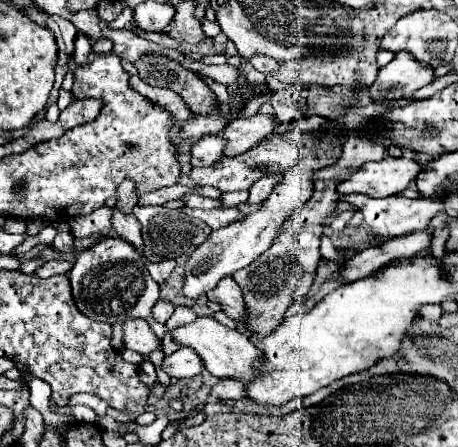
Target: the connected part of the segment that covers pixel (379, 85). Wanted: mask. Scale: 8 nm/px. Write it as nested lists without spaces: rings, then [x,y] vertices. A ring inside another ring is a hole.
[[[398,53],[378,71],[376,81],[368,87],[372,99],[404,99],[432,81],[432,69],[416,61],[410,53]]]

